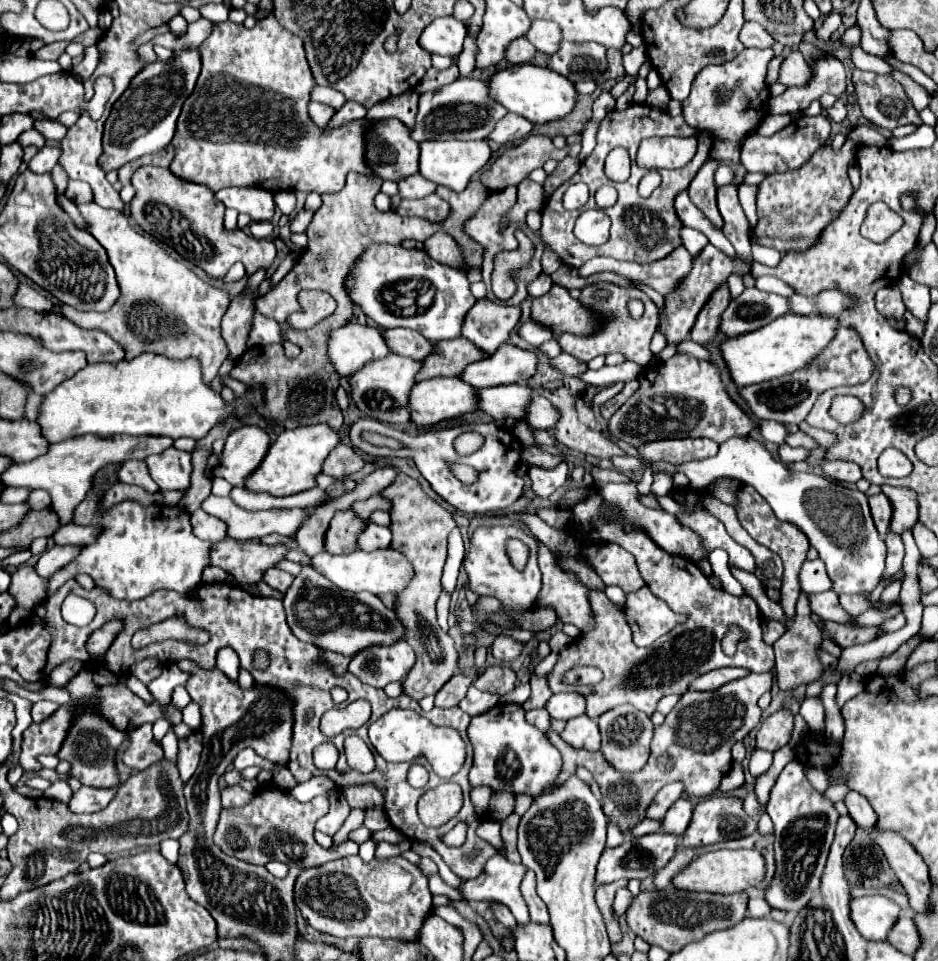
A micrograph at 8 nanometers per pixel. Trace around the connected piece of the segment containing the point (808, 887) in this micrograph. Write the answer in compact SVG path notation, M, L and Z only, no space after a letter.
M791 760L779 774L771 790L767 814L775 826L775 876L765 890L765 900L771 908L799 912L819 890L839 814L833 804L807 782L799 760Z

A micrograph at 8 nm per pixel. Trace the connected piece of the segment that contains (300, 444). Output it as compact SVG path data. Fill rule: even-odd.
M325 424L299 426L295 430L285 430L269 446L267 456L261 460L259 468L245 478L245 486L251 492L267 492L271 496L291 496L315 486L315 476L321 472L321 464L339 444L339 434Z

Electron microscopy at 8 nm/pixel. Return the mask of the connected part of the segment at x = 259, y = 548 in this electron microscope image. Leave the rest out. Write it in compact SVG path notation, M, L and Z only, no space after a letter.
M223 538L211 548L211 566L219 566L245 588L259 582L259 576L285 556L285 546L265 546L259 540L237 542Z

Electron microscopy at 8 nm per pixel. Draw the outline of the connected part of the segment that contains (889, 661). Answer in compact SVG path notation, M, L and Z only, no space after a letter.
M913 636L911 640L907 640L897 652L893 652L891 656L883 658L881 664L879 664L879 674L891 674L891 672L897 672L899 668L903 668L905 660L909 658L909 654L913 652L913 648L919 644L921 640L917 636Z

